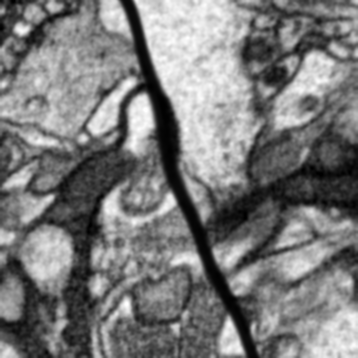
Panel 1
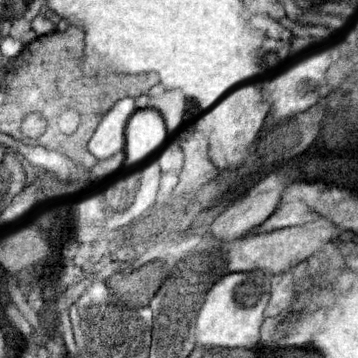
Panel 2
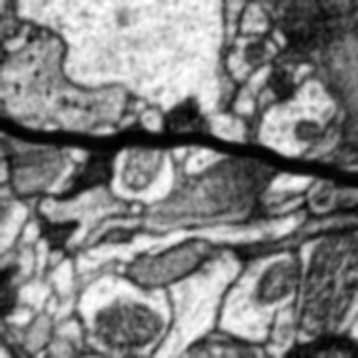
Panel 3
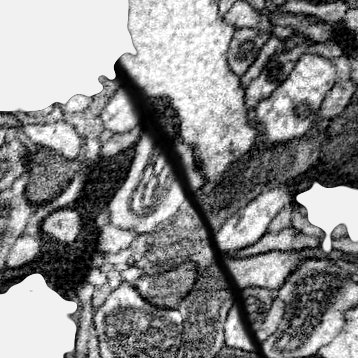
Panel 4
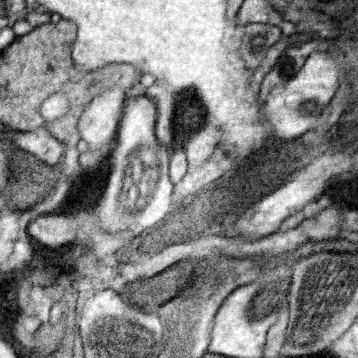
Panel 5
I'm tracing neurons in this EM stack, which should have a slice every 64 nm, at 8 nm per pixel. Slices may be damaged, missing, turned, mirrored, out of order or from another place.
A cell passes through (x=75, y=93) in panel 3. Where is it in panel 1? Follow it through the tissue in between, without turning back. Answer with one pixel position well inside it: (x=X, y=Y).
(x=69, y=59)

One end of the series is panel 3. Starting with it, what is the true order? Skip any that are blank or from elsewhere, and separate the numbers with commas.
3, 5, 4, 2, 1

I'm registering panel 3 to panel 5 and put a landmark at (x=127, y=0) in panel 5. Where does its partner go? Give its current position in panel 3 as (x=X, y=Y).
(x=119, y=17)

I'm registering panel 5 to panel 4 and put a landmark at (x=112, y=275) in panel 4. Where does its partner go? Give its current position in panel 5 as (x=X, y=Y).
(x=96, y=281)

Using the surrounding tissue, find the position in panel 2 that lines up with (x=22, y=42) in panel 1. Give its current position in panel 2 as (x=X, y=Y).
(x=12, y=60)

